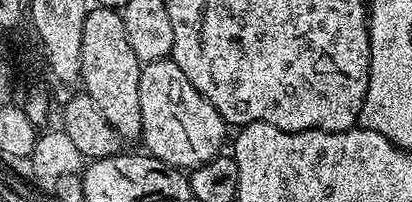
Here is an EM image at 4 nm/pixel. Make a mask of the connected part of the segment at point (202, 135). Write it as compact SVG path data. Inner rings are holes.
M172 60L147 62L140 72L140 120L142 121L141 145L151 158L158 158L170 166L177 166L189 172L196 166L208 164L223 153L222 141L226 138L228 124L216 112L214 105L190 83L188 76Z

